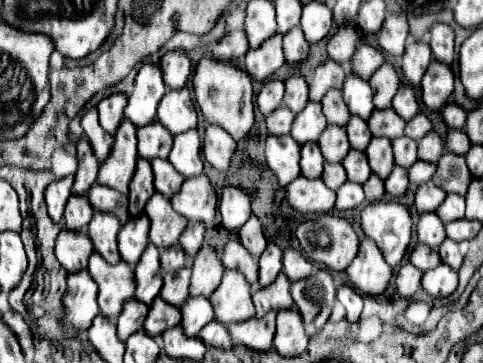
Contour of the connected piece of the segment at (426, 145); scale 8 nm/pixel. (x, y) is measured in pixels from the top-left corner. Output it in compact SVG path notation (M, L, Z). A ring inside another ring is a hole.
M429 131L417 145L417 157L427 163L437 163L439 157L443 155L443 149L445 149L443 139L435 131Z

